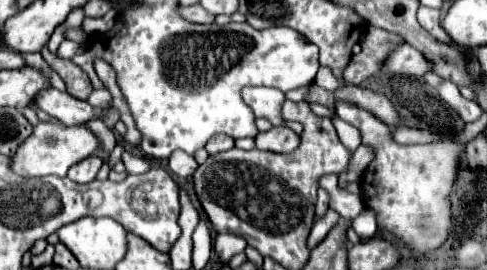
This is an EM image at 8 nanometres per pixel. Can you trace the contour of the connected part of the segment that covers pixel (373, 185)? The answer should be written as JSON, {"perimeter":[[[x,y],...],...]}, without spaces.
{"perimeter":[[[343,102],[337,104],[335,112],[341,120],[361,132],[361,144],[369,146],[375,154],[359,184],[365,206],[377,216],[377,226],[397,236],[415,254],[429,254],[431,250],[441,248],[453,228],[449,190],[457,180],[457,166],[465,148],[455,142],[403,146],[393,140],[391,128],[377,120],[371,112]]]}

